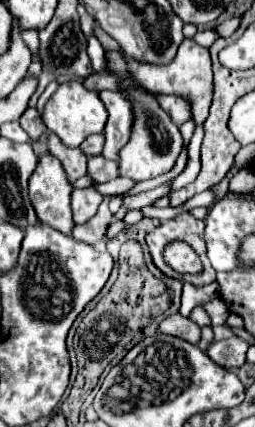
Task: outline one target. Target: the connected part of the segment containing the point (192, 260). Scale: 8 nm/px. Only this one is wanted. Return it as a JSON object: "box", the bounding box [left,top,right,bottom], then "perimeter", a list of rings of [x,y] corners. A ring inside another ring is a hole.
{"box":[163,241,203,275],"perimeter":[[[171,241],[165,245],[163,251],[163,261],[175,269],[177,273],[187,273],[187,275],[199,275],[203,271],[203,263],[193,251],[193,247],[185,241]]]}

